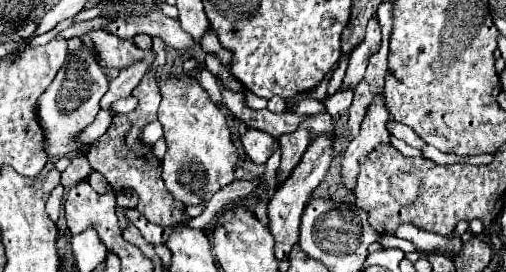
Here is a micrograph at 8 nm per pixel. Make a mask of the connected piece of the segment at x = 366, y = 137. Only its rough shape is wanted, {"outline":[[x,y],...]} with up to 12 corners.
{"outline":[[376,95],[358,137],[344,153],[342,181],[348,189],[360,159],[378,143],[388,143],[384,97]]}

